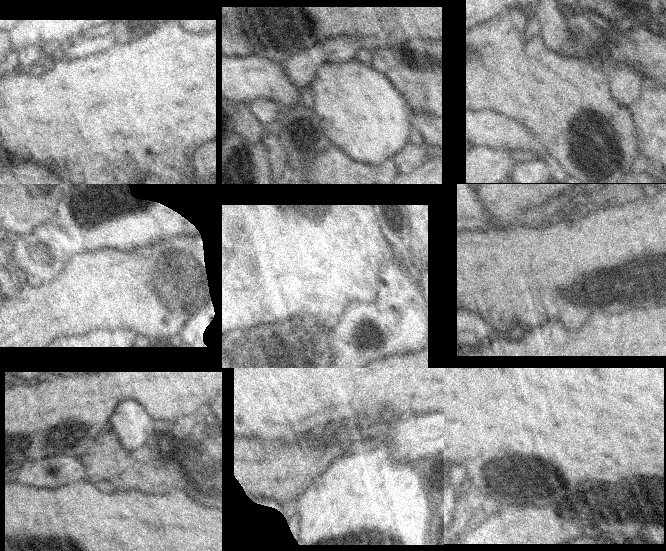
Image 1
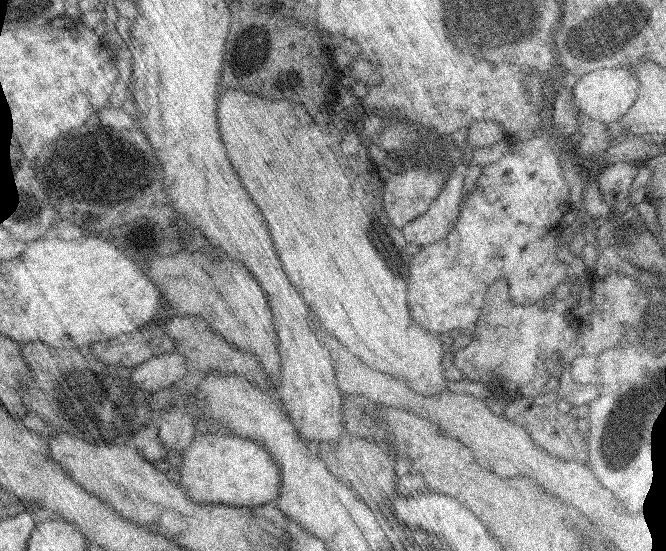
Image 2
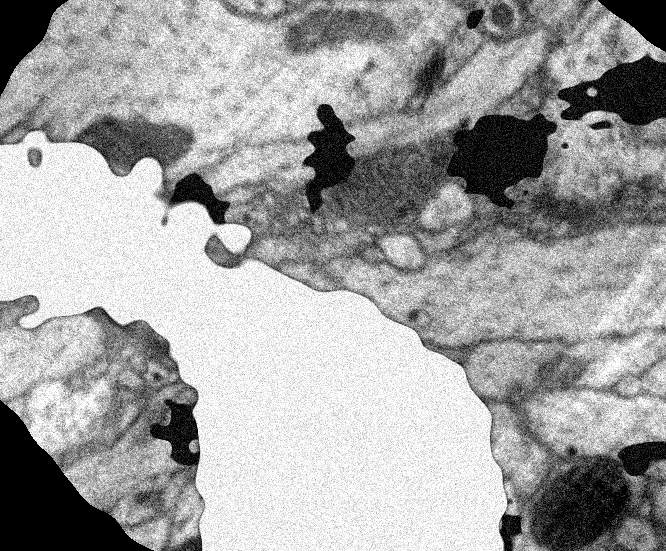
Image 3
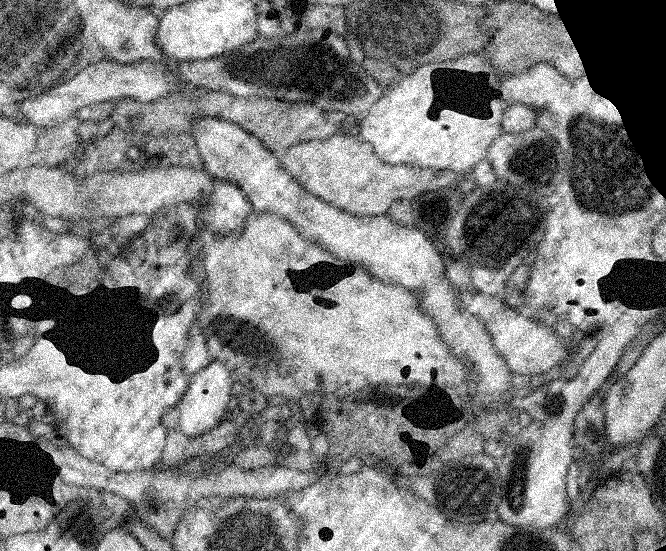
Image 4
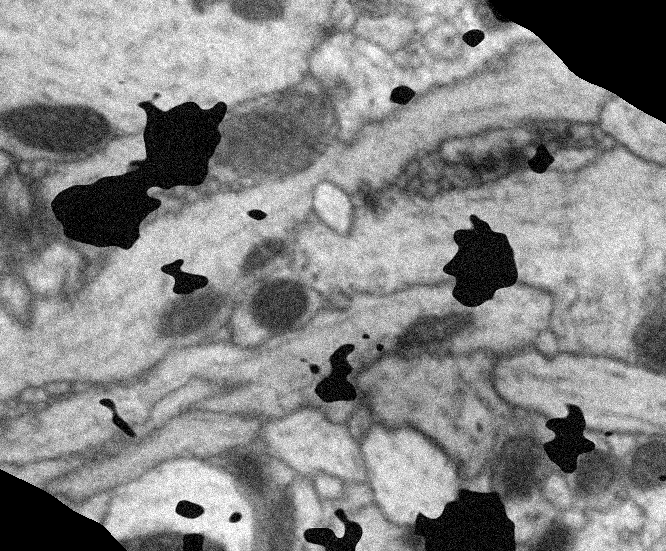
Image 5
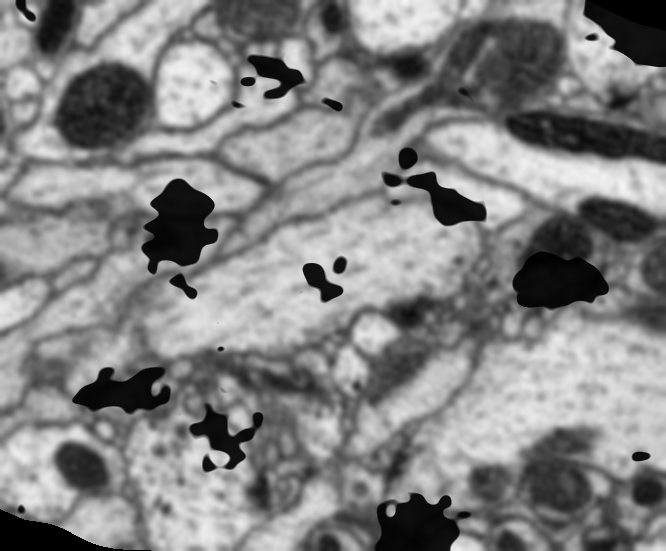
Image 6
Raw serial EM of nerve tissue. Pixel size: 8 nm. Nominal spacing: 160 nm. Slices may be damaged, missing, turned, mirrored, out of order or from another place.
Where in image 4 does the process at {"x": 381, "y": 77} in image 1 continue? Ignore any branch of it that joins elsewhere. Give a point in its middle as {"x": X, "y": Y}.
{"x": 217, "y": 26}

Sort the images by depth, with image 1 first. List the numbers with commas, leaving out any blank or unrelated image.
1, 5, 3, 6, 2, 4

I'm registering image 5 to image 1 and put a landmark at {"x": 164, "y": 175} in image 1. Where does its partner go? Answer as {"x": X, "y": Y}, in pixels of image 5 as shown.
{"x": 629, "y": 308}

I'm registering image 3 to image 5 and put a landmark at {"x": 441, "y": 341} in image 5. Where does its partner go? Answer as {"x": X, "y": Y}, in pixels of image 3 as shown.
{"x": 511, "y": 399}

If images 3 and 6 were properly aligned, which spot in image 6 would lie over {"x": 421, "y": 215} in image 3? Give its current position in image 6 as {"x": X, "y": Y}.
{"x": 354, "y": 362}

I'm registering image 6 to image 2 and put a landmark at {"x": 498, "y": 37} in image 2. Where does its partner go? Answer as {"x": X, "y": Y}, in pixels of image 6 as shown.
{"x": 520, "y": 480}

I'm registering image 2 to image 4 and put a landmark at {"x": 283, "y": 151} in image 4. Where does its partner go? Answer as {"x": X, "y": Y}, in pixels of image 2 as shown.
{"x": 255, "y": 338}

